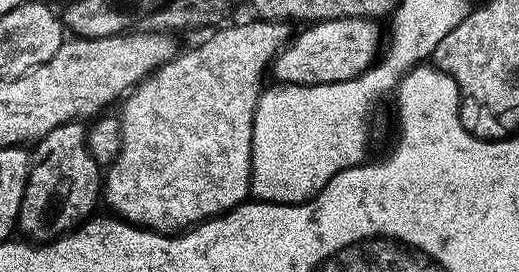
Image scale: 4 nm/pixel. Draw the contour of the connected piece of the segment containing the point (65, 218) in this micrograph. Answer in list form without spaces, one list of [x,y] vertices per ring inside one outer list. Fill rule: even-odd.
[[[77,119],[67,121],[54,131],[50,131],[45,137],[35,142],[30,153],[30,164],[28,167],[28,182],[25,194],[22,195],[20,216],[18,220],[19,232],[24,233],[25,238],[36,243],[47,243],[63,237],[65,233],[71,233],[79,229],[89,217],[97,212],[96,200],[102,197],[102,166],[90,155],[88,150],[88,134],[83,120]]]

